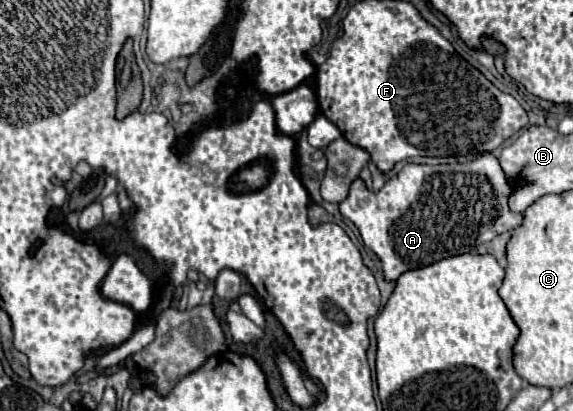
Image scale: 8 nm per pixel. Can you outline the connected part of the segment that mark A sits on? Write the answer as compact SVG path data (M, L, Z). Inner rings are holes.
M484 153L470 163L408 163L378 193L368 191L364 181L356 179L346 201L340 203L340 213L358 227L364 243L376 251L384 279L396 281L406 271L432 265L446 257L474 253L478 245L520 227L524 213L512 213L508 197L524 185L524 177L508 181L492 153Z

